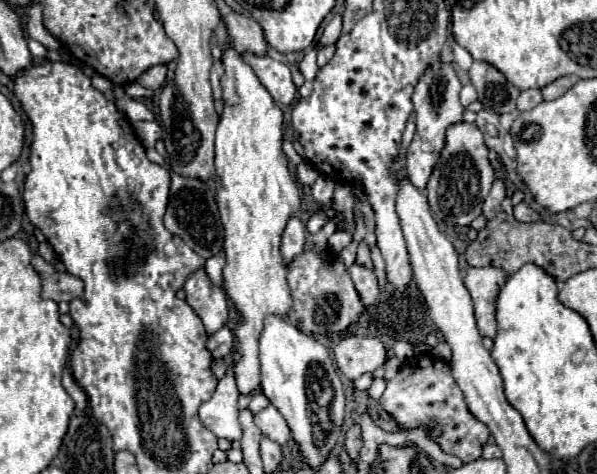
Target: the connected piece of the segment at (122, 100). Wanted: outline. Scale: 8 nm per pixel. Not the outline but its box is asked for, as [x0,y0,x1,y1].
[115,87,155,123]

